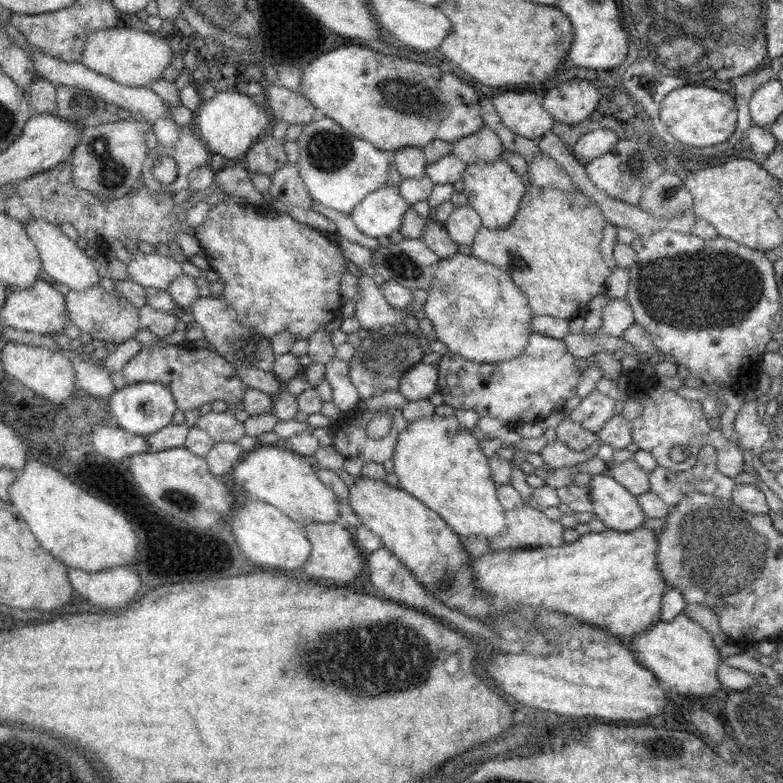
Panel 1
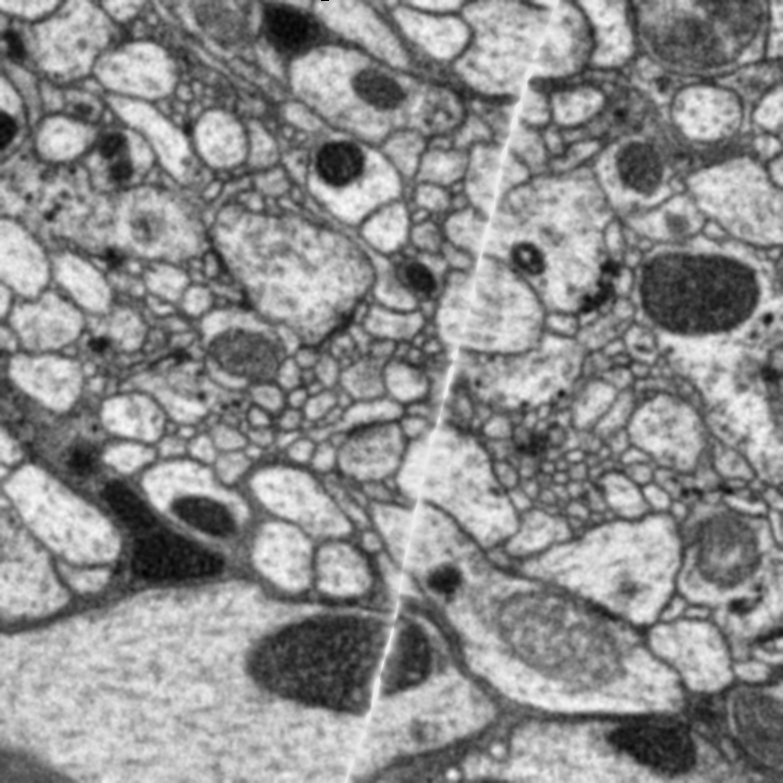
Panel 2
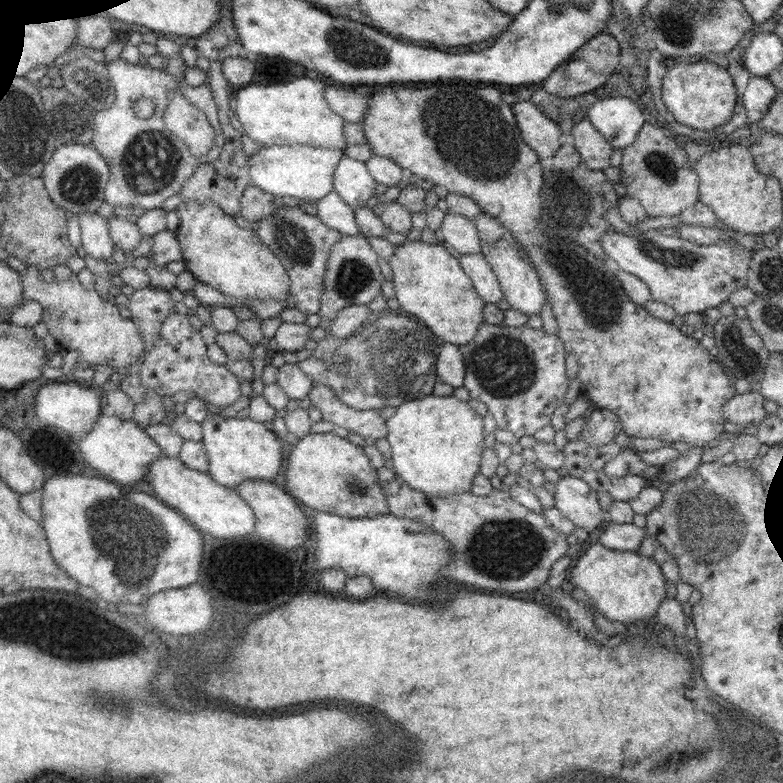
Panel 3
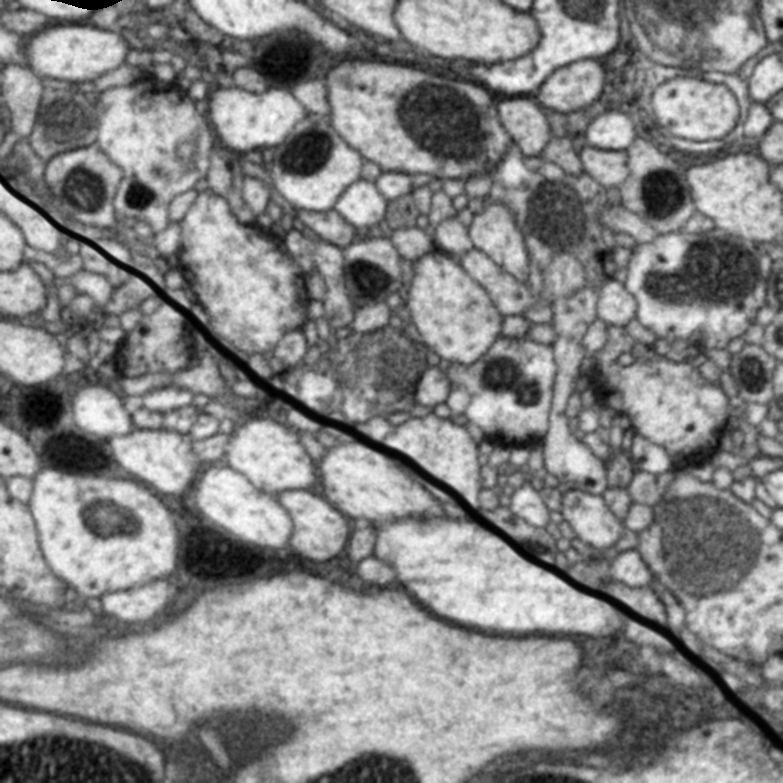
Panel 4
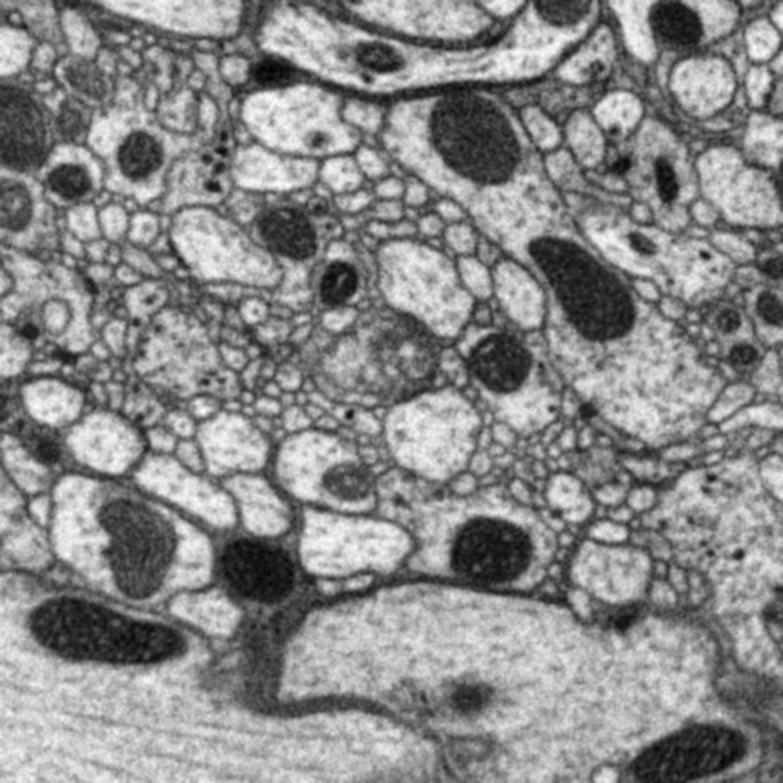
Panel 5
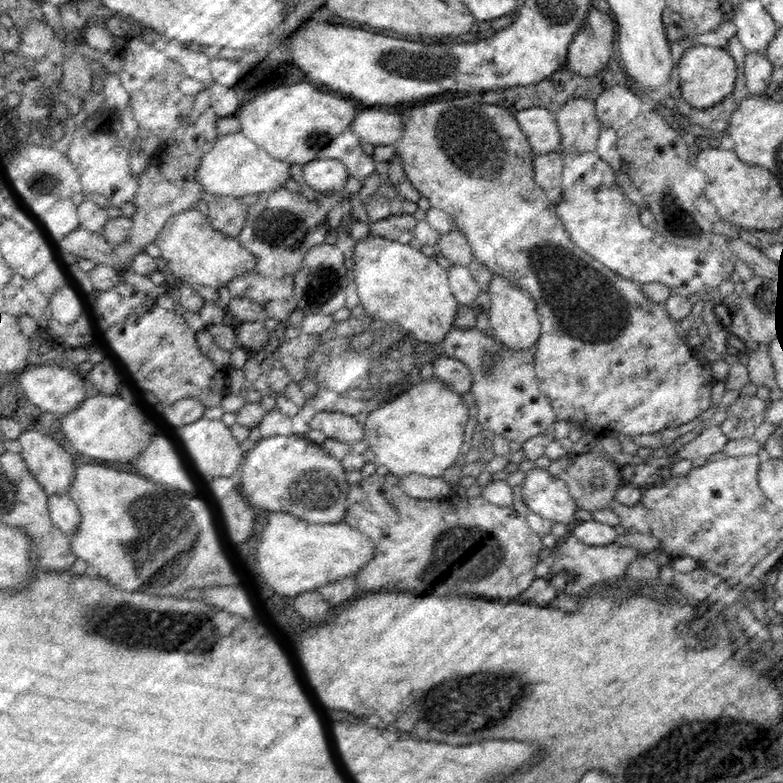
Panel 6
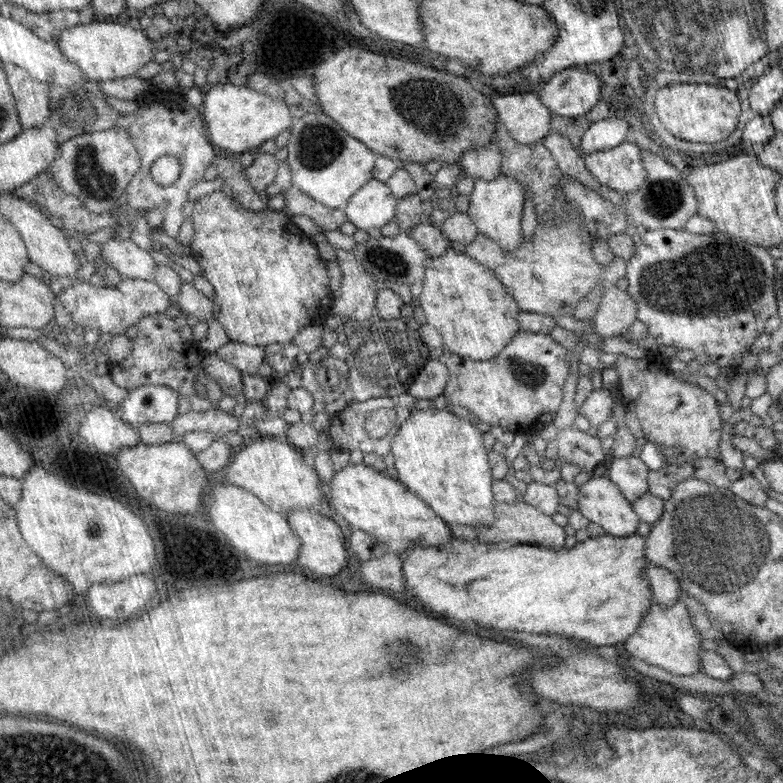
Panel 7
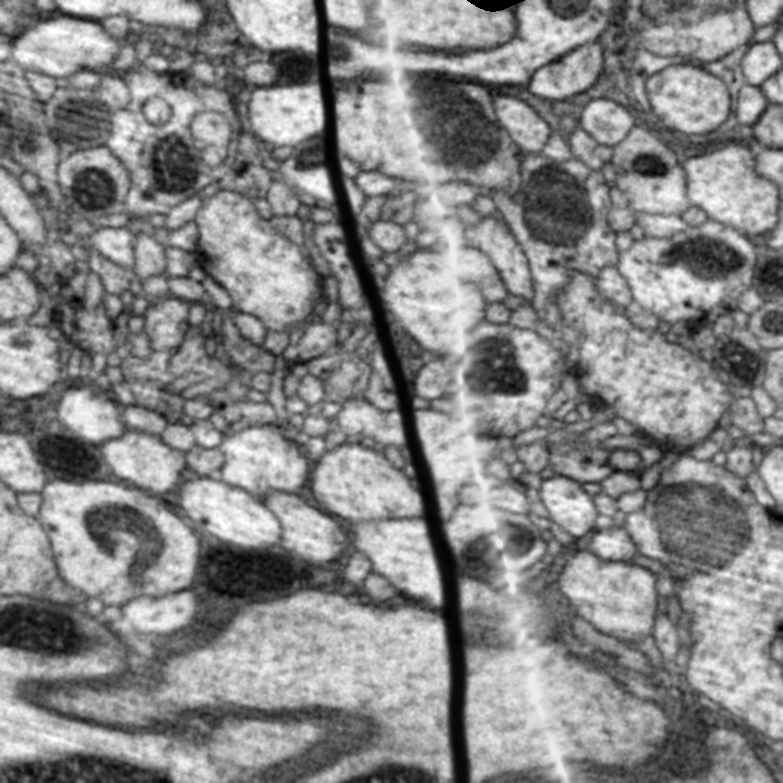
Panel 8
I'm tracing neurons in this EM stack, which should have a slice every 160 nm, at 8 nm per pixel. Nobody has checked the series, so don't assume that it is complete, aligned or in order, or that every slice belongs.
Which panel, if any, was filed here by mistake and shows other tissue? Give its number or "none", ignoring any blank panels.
none

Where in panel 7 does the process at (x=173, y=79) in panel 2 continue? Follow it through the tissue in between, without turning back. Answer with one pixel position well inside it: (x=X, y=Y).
(x=102, y=50)

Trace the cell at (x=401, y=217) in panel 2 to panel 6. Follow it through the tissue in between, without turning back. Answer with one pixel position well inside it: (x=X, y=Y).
(x=329, y=177)

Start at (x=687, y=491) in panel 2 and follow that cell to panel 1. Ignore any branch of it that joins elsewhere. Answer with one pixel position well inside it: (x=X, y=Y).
(x=703, y=477)

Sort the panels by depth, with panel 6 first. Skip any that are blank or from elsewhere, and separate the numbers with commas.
6, 5, 3, 8, 4, 7, 1, 2

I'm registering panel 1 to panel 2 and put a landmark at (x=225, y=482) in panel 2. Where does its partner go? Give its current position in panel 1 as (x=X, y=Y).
(x=227, y=476)

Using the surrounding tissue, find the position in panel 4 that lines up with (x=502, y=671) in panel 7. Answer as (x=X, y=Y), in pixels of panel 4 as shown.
(x=505, y=666)

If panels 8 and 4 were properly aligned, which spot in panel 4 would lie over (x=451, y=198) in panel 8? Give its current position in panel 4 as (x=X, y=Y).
(x=462, y=206)

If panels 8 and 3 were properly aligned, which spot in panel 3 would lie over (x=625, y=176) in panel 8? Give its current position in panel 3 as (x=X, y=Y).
(x=634, y=179)

